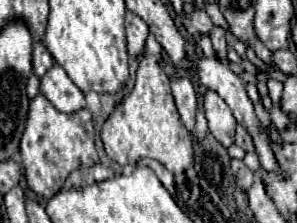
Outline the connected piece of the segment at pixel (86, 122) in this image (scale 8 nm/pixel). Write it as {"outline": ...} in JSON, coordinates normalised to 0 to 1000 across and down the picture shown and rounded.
{"outline":[[[128,426],[101,453],[88,578],[67,623],[67,704],[81,749],[81,794],[94,839],[162,892],[175,865],[195,865],[229,785],[263,749],[310,749],[330,731],[330,686],[316,659],[316,552],[296,489],[256,507],[202,507],[148,426]]]}

